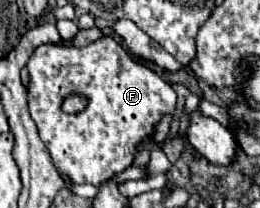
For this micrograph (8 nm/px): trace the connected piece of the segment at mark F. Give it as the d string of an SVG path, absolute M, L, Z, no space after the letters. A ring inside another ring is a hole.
M103 36L89 46L55 46L55 58L31 58L27 62L31 82L29 82L29 110L31 118L39 128L39 136L45 142L53 166L69 178L71 184L93 184L99 186L113 178L117 172L123 172L133 164L135 148L145 138L153 136L155 126L165 114L171 114L175 108L175 92L157 72L153 72L145 62L133 58L119 42L111 36ZM69 94L81 94L87 100L87 106L77 114L61 112L61 104Z

